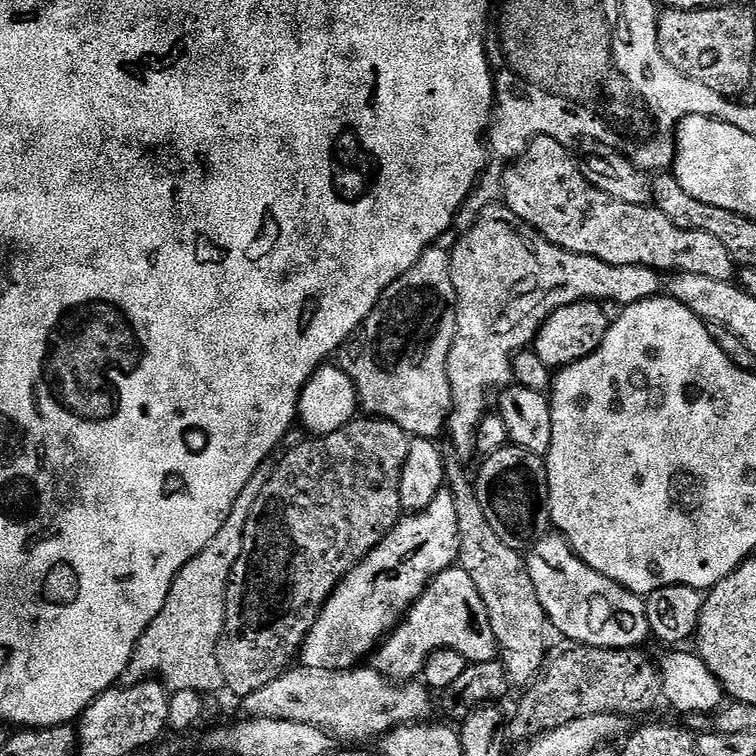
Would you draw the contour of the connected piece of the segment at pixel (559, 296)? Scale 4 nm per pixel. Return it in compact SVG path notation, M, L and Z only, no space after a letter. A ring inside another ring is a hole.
M497 202L489 208L484 208L480 212L480 217L472 224L472 229L457 242L456 245L451 245L450 255L452 257L452 281L454 282L454 312L456 308L456 337L452 340L452 349L448 352L448 369L446 375L450 382L450 390L452 391L452 413L448 416L447 435L452 435L452 444L455 455L459 456L461 461L468 462L468 459L478 451L476 443L476 430L484 420L484 417L489 415L488 399L493 396L497 390L503 390L513 383L514 377L512 374L512 360L519 352L525 351L535 341L538 330L548 321L548 316L554 314L562 306L570 306L579 300L594 300L597 302L609 302L613 300L619 306L627 306L637 304L643 300L649 300L651 296L661 295L662 279L661 273L655 268L647 268L646 266L614 266L602 262L598 258L590 258L582 254L574 254L568 252L565 248L560 248L557 244L552 244L543 234L537 232L535 228L531 228L525 220L518 218L518 214L514 214L503 203Z

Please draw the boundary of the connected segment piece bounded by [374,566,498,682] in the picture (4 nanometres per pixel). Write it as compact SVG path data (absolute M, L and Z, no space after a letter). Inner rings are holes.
M458 566L446 569L428 583L423 594L408 609L408 615L376 649L374 667L390 680L412 682L423 673L430 654L443 648L462 654L469 664L490 662L498 656L486 602L482 602L482 594L478 594L478 586L474 586L470 574Z

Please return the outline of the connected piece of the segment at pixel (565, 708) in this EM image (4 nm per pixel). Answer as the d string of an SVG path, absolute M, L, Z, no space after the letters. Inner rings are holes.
M559 639L558 644L553 643L548 649L548 655L545 657L544 667L542 667L540 675L530 684L523 692L524 696L521 698L513 716L511 713L508 725L507 733L509 737L521 742L527 742L529 740L536 739L543 732L549 732L552 729L558 729L560 726L568 725L572 721L576 721L578 718L590 717L594 714L600 713L614 713L616 715L622 715L626 718L631 718L634 714L642 714L650 711L656 704L660 702L663 697L664 680L661 678L660 669L654 660L650 660L644 656L641 649L615 649L615 648L602 648L602 647L590 647L582 643L576 643L573 640Z

